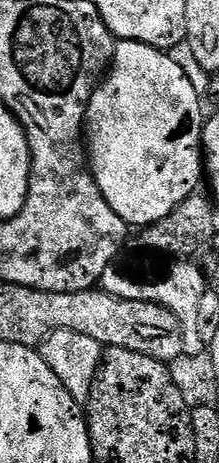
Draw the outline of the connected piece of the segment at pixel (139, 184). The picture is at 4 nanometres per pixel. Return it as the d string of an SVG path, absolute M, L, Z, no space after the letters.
M133 40L127 41L123 47L116 48L112 52L112 69L108 72L108 77L101 79L97 83L92 97L88 100L86 111L84 113L83 131L86 133L86 160L90 165L90 179L96 186L96 191L101 200L104 200L108 208L121 220L125 225L138 226L137 228L145 228L151 224L155 224L162 218L168 216L175 208L182 204L184 200L193 195L194 188L192 183L196 179L201 179L202 164L200 161L199 151L188 145L188 136L186 134L186 100L184 92L180 86L178 79L170 76L168 68L164 65L164 60L159 51L145 44L139 44Z

